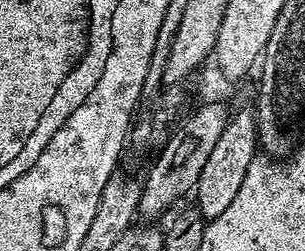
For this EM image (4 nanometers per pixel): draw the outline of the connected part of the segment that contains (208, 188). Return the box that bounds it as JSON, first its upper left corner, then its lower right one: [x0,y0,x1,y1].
[195,109,258,222]

